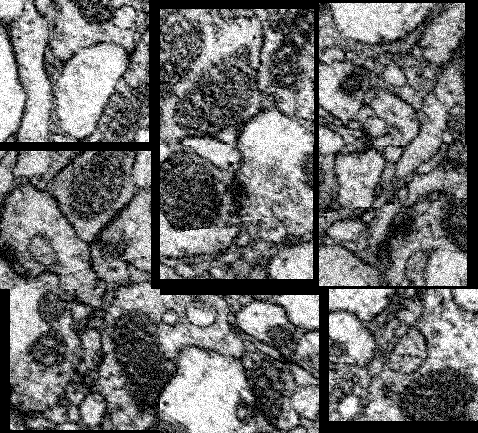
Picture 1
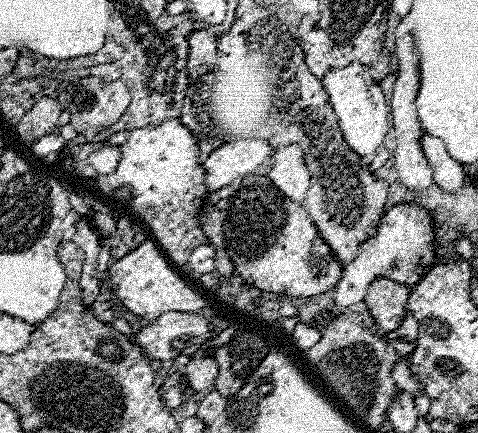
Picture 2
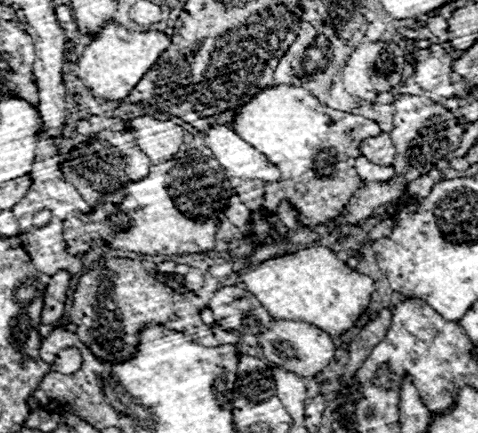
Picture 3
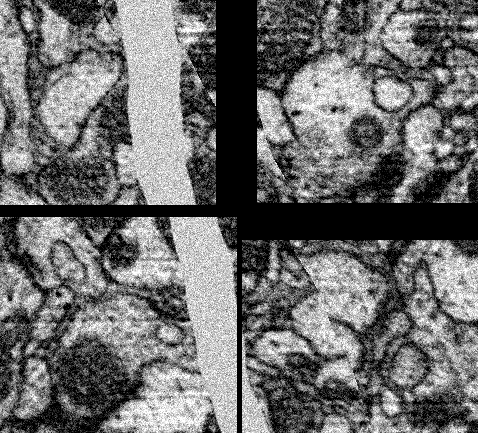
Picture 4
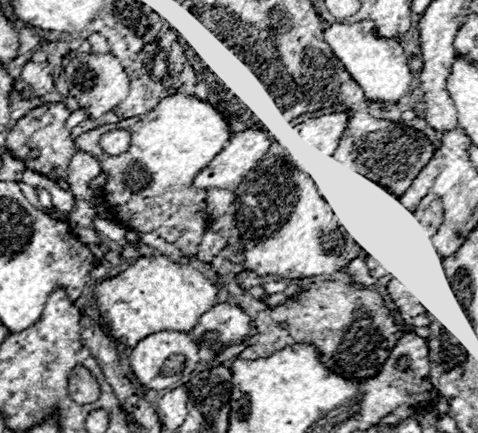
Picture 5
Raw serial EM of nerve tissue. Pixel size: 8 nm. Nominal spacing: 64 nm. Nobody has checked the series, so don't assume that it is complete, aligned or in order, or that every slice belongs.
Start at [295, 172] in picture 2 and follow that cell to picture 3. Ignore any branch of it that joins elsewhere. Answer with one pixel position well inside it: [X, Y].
[162, 141]

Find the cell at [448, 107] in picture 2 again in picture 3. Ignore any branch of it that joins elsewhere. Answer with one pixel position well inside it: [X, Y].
[3, 148]

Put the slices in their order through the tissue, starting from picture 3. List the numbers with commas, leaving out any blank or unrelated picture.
3, 5, 4, 1, 2

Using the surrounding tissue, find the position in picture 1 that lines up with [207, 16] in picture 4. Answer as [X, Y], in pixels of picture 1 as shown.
[191, 66]

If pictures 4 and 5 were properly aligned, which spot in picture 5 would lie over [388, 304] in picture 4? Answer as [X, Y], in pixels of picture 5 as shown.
[97, 314]

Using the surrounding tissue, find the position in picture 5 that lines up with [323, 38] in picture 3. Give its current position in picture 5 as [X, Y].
[148, 44]

